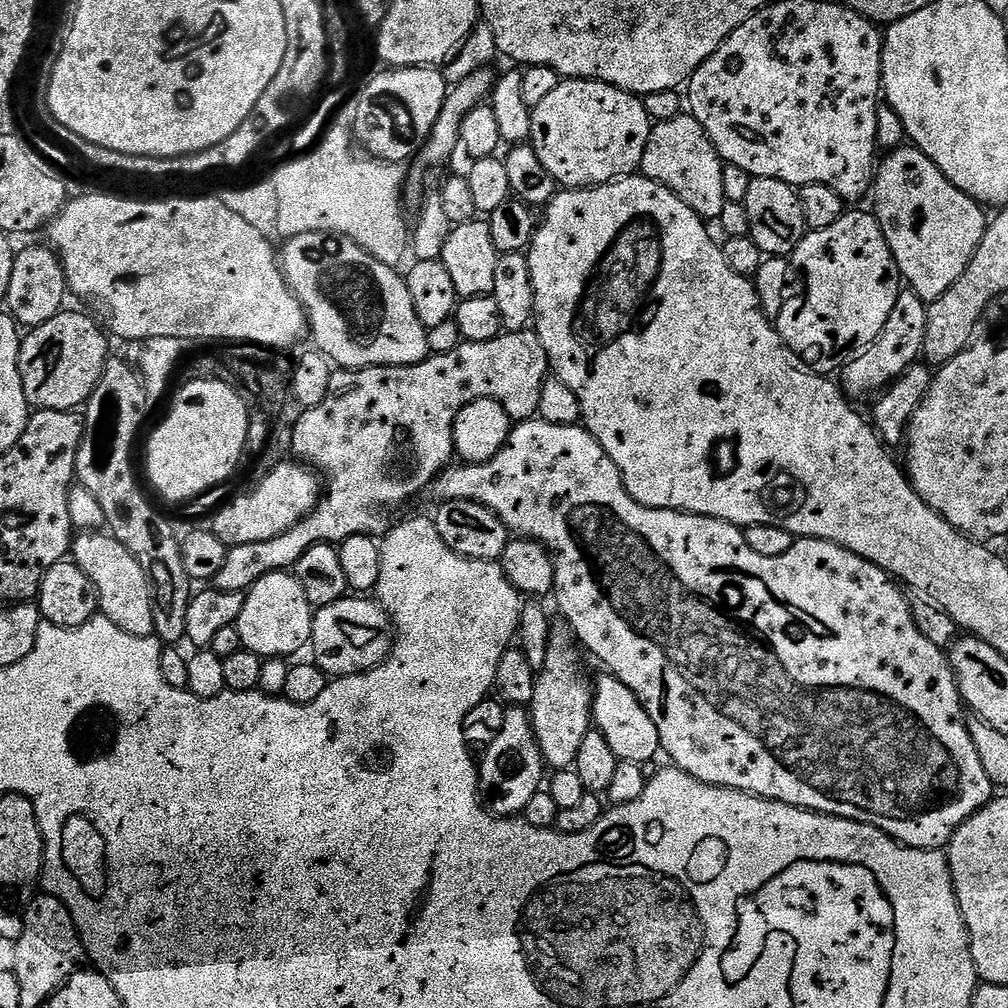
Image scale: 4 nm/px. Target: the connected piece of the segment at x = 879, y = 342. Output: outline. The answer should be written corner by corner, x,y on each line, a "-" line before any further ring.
901,291
898,302
894,302
894,310
890,310
890,318
886,318
884,333
869,348
853,356
844,365
842,369
844,395
856,402
866,399
867,396
875,397
883,393
884,389
903,372
913,367
921,359
924,350
927,321
928,304
925,300
914,291

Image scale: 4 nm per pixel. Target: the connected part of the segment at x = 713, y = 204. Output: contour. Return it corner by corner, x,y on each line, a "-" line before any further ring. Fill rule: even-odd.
681,114
653,123
639,171
682,198
682,202
686,202
686,206
690,206
690,210
694,210
694,214
701,216
704,221
716,222
722,214
722,206
728,203
726,190
722,190
724,165
706,130
702,130
691,114

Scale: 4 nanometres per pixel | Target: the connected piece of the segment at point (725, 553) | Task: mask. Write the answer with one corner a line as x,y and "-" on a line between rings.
539,418
519,421
513,427
512,433
508,435
508,440
502,446
502,450
498,450
498,454
494,454
494,458
490,458
481,464
460,462
455,466
445,468
436,478
435,492
437,501
440,502
469,500
475,504
486,505
491,512
498,514
498,518
502,518
502,522
508,527
509,533
526,540
537,540
552,553
554,582
556,583
554,597
556,596
556,604
560,607
559,615
568,621
569,626
572,627
572,635
582,645
583,651
585,653
588,651
590,655
597,656
608,667
605,669
611,675
617,676
636,695
638,702
646,710
646,714
650,714
650,722
654,722
654,726
658,726
663,755
665,757
668,755
672,759
669,761
686,774
719,788
742,790
767,800
777,800
795,808
804,808
807,812
822,812
825,816
841,816
847,820
857,820
860,824
872,824
874,827
882,829
887,836
908,848
926,848
929,850
940,850
947,846
952,841
956,829
962,827
975,812
986,807
988,801
993,799
994,785
991,778
986,774
986,766
968,733
966,705
960,699
958,682
952,672
952,663
948,661
945,649
934,646
934,642
930,642
930,638
926,638
926,634
922,634
918,630
918,626
914,622
914,614
910,614
907,595
902,591
901,585
887,572
883,572
881,568
876,564
871,564
866,558
862,558
829,540
810,540
807,538
797,539
790,546
790,550
786,550
786,554
778,554
778,558
762,558
762,554
750,550
743,531
735,524
709,516
693,516
686,512
677,512
674,508
647,508
642,506
624,489
624,480
620,476
618,466
614,466
614,462
606,454
606,450
602,450
600,443
588,433
587,428
574,424
554,426
554,422
546,422

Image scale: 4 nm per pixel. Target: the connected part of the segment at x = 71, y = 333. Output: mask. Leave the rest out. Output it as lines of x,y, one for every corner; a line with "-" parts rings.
61,310
50,322
31,329
20,342
22,386
33,409
66,410
87,405
92,391
108,365
108,340
105,329
80,312

